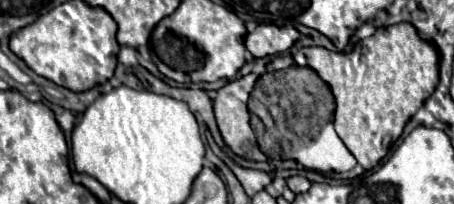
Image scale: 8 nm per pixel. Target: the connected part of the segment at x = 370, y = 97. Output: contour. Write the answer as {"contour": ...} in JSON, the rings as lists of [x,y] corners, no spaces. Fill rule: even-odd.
{"contour":[[[410,23],[378,27],[374,35],[360,41],[350,53],[304,47],[304,55],[307,66],[330,85],[336,97],[334,129],[358,161],[348,173],[331,173],[337,179],[353,179],[374,169],[438,85],[438,53]]]}

